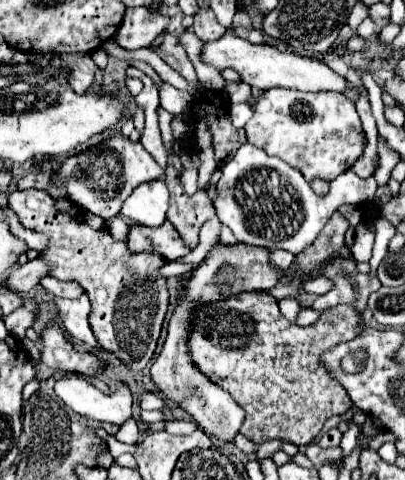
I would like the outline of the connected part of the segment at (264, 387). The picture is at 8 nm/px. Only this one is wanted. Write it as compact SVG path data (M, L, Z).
M253 291L241 293L227 301L199 307L195 323L191 327L189 353L193 355L197 367L201 367L201 371L205 371L205 375L209 375L213 383L229 391L231 397L245 409L247 417L241 427L243 435L247 435L255 443L281 439L303 447L319 435L323 423L329 417L343 415L353 407L345 389L323 369L323 363L319 361L321 353L341 341L355 339L363 329L365 325L361 319L361 311L349 303L323 311L321 317L309 327L299 327L283 317L275 297L271 297L269 293Z

